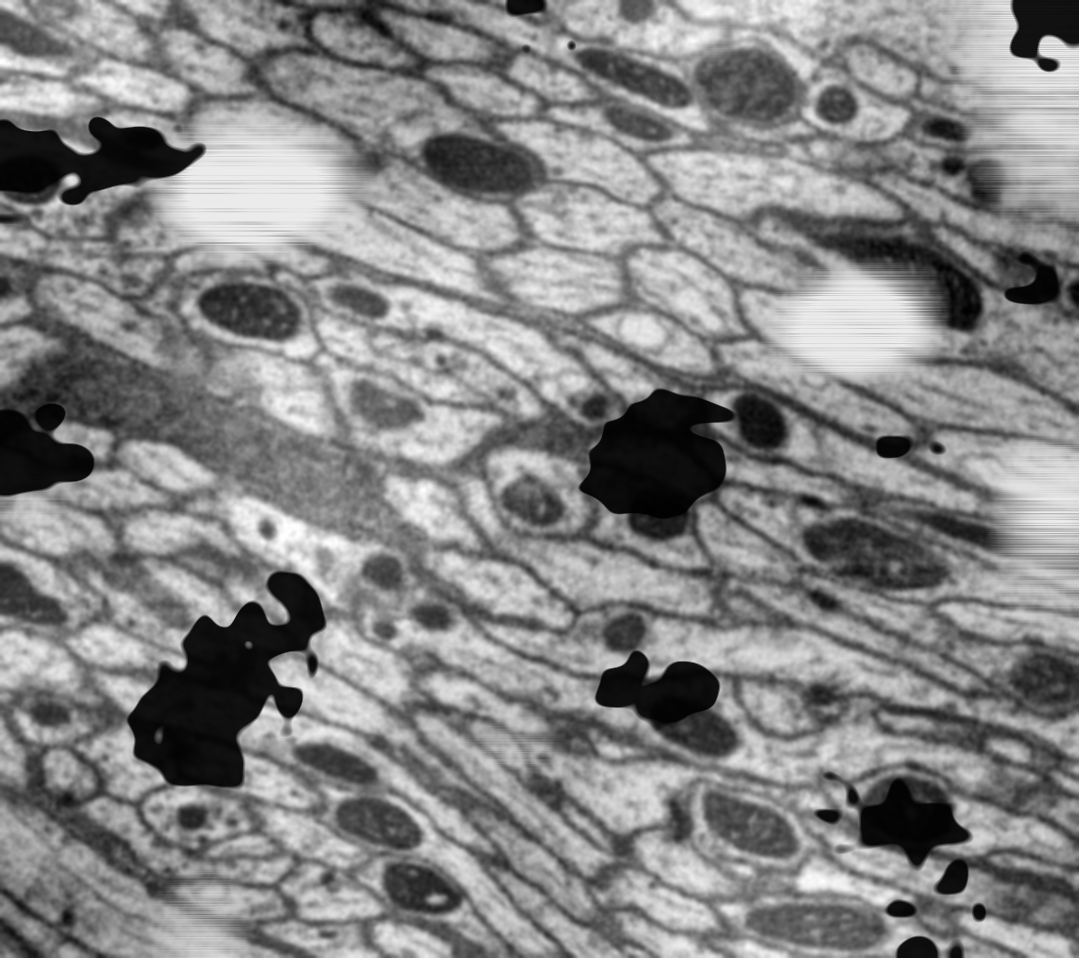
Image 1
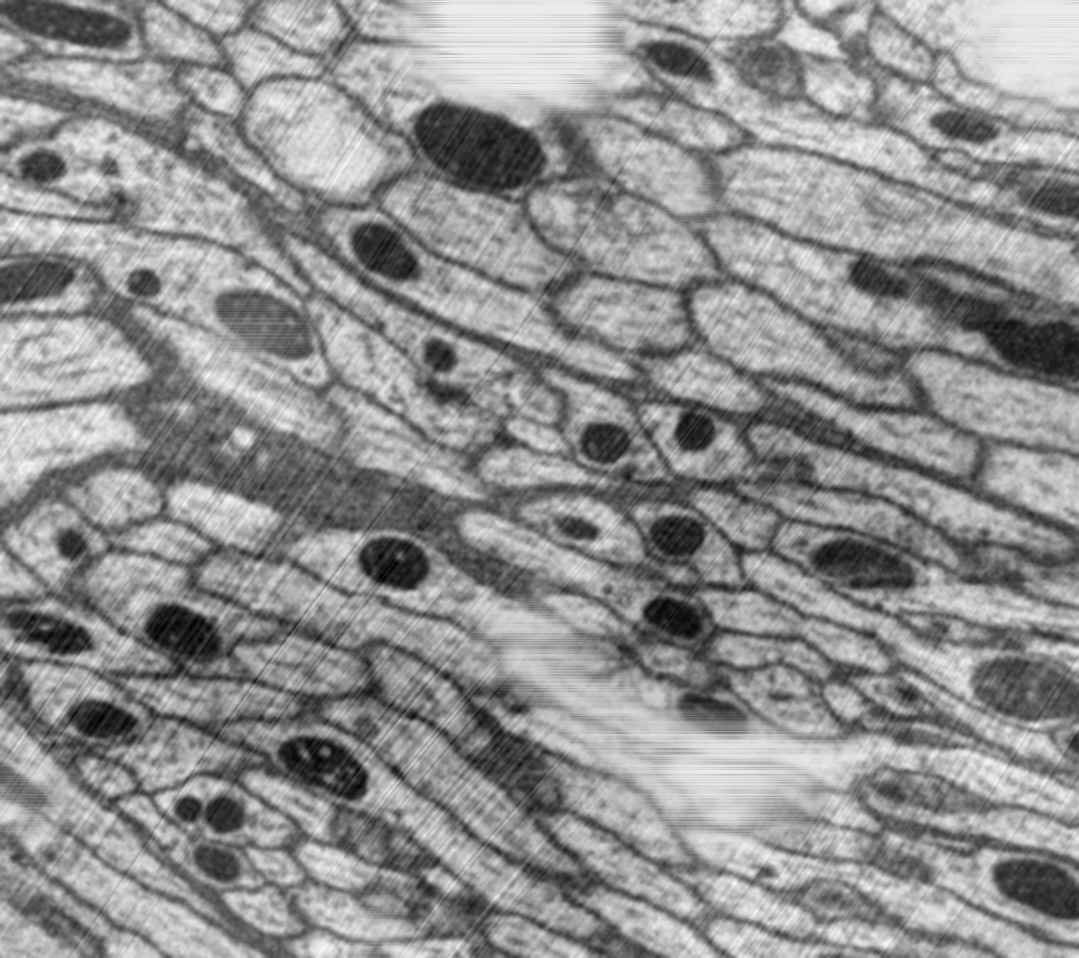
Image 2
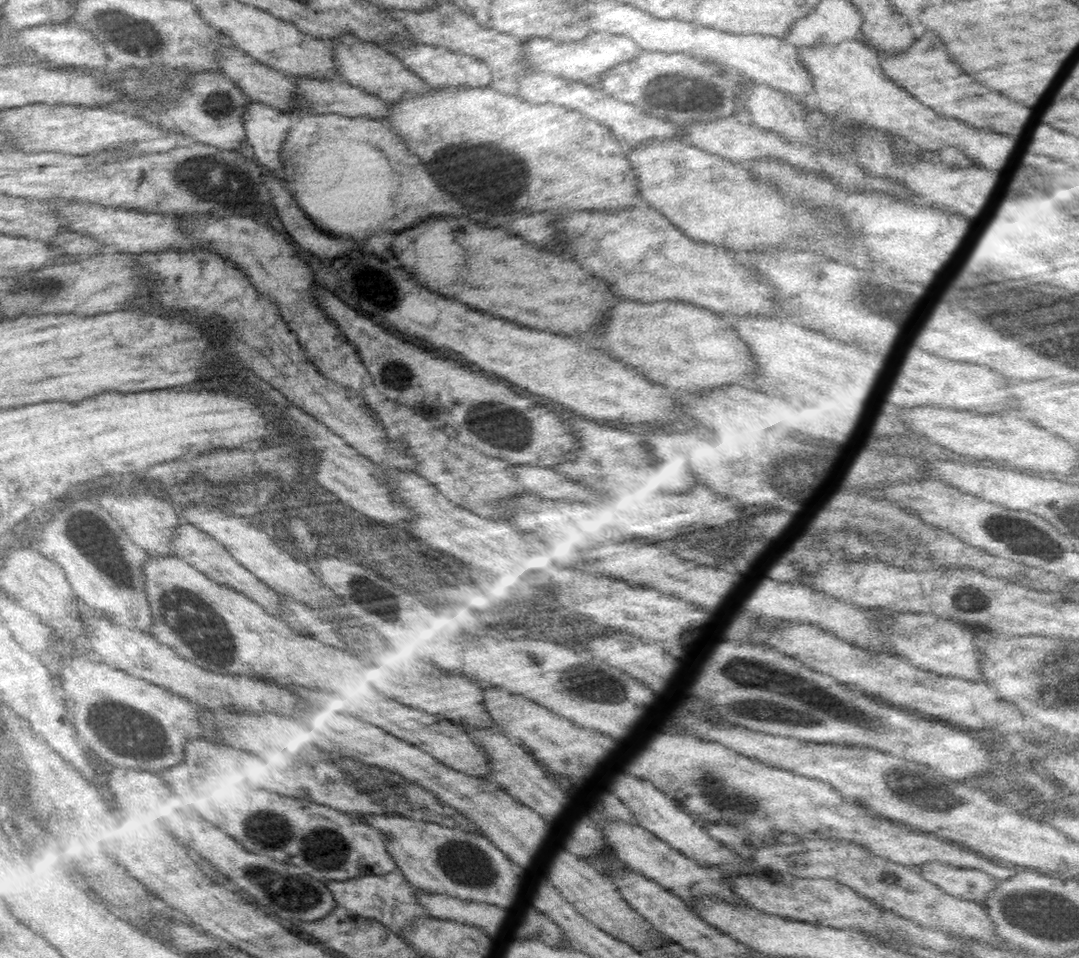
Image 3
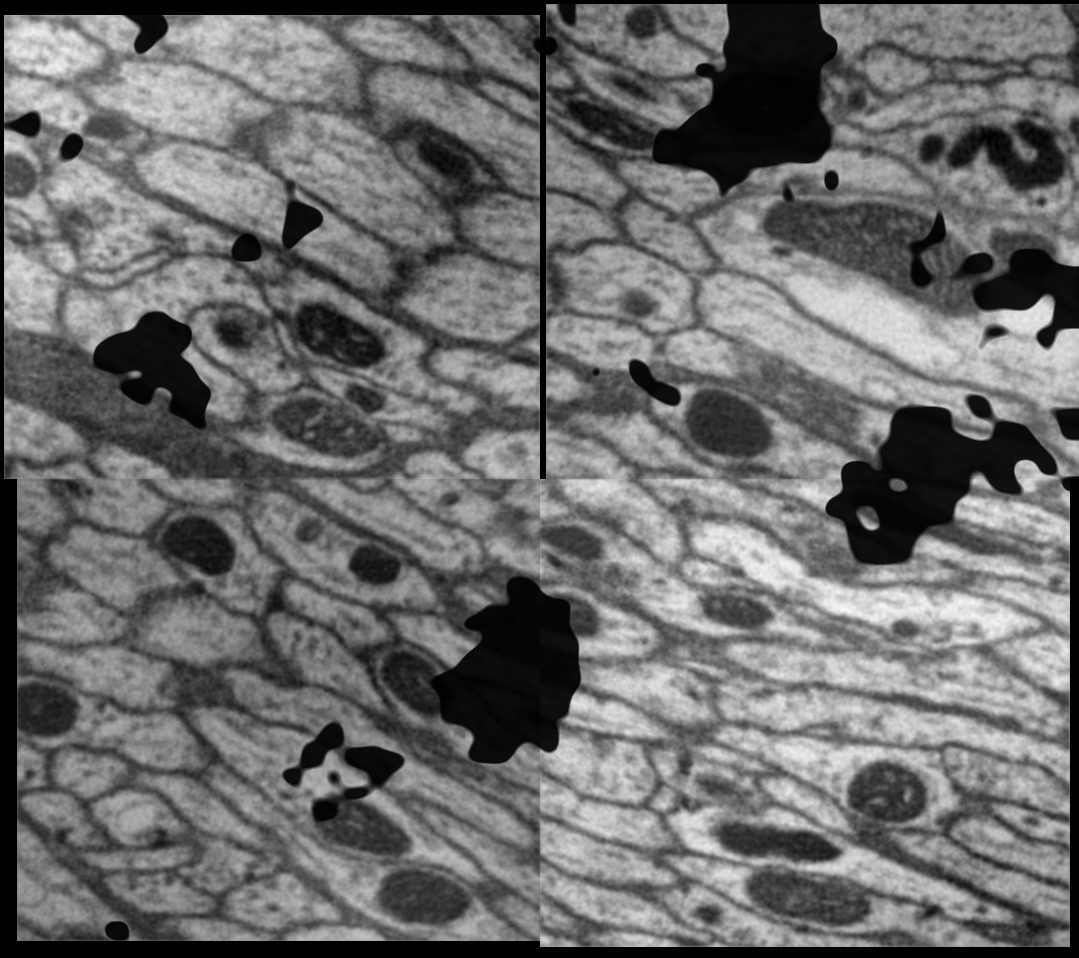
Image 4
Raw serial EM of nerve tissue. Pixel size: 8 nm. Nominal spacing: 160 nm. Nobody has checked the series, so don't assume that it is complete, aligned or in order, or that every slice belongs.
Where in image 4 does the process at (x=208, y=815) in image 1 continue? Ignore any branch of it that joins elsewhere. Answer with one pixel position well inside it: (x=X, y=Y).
(x=138, y=818)

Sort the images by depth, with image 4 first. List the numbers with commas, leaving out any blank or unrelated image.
4, 1, 2, 3

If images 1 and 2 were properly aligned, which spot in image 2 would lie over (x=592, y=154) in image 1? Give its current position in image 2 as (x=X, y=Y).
(x=589, y=133)

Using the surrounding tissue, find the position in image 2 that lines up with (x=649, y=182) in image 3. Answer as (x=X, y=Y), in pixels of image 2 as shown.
(x=657, y=176)

